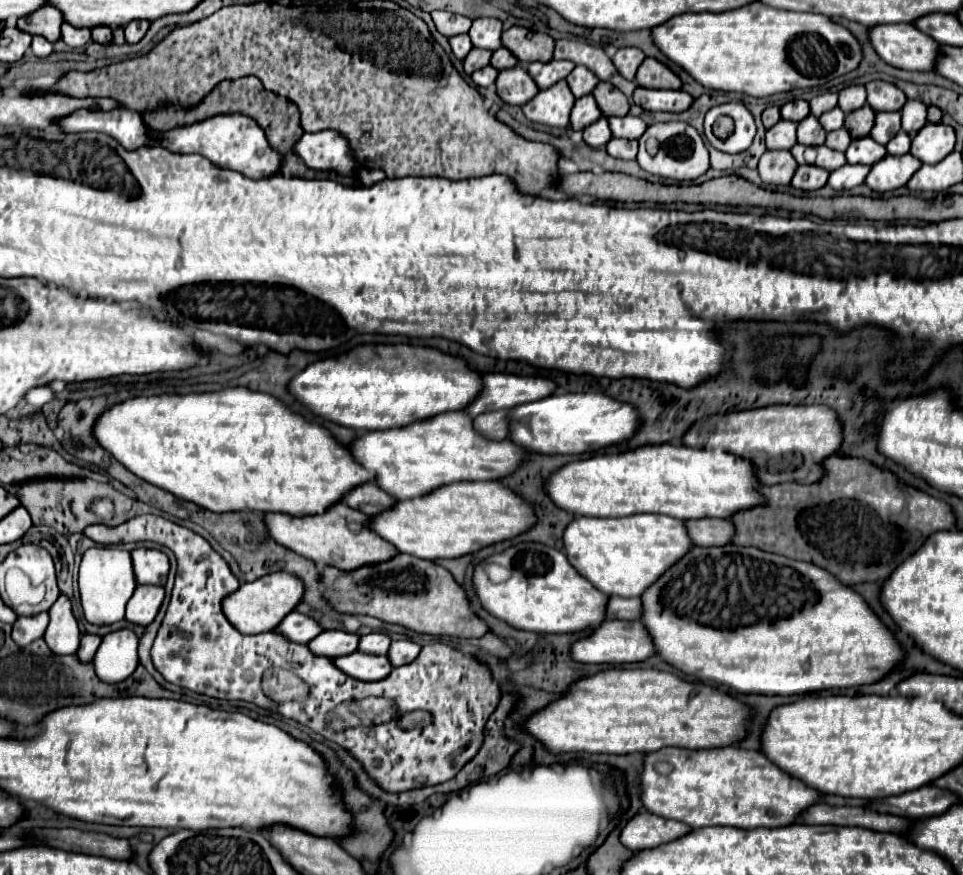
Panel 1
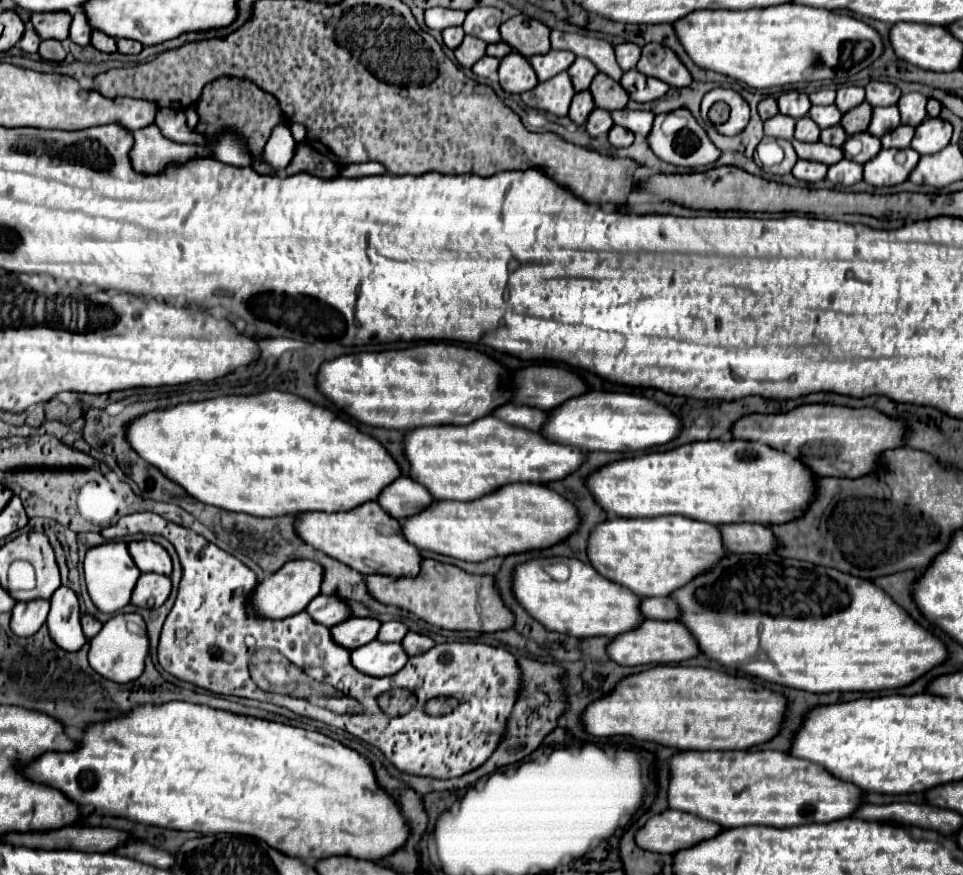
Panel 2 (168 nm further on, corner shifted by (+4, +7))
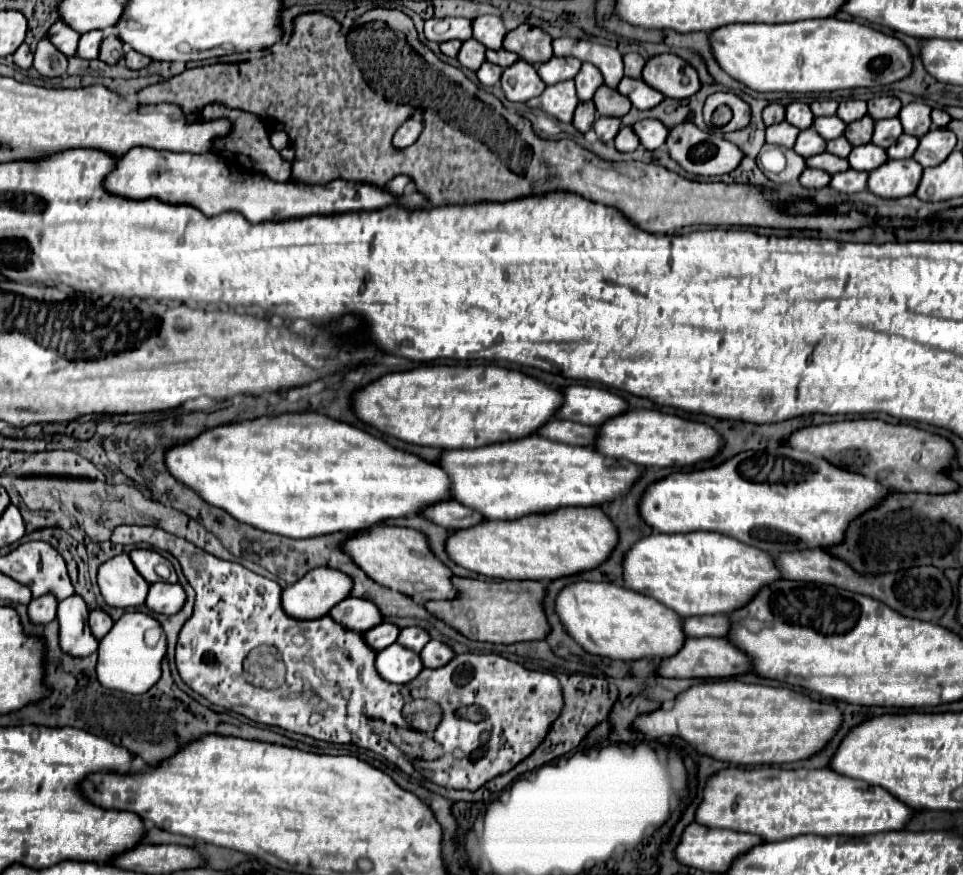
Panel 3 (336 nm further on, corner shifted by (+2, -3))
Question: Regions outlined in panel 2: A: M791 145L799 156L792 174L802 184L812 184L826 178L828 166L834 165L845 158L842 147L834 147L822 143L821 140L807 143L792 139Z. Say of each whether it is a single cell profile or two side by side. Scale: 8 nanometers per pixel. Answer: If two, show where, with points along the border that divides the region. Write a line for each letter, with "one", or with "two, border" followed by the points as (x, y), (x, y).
A: two, border (799, 159), (816, 160), (828, 165)

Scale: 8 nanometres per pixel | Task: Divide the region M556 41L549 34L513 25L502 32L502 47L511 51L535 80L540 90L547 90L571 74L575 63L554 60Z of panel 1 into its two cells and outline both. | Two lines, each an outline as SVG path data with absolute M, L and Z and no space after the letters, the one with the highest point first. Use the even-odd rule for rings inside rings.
M513 25L502 32L502 47L511 51L520 64L551 61L555 43L549 34L519 25Z
M551 59L549 62L532 62L525 67L531 78L535 80L538 88L547 90L547 88L554 86L556 82L567 78L576 68L576 65L570 60Z

